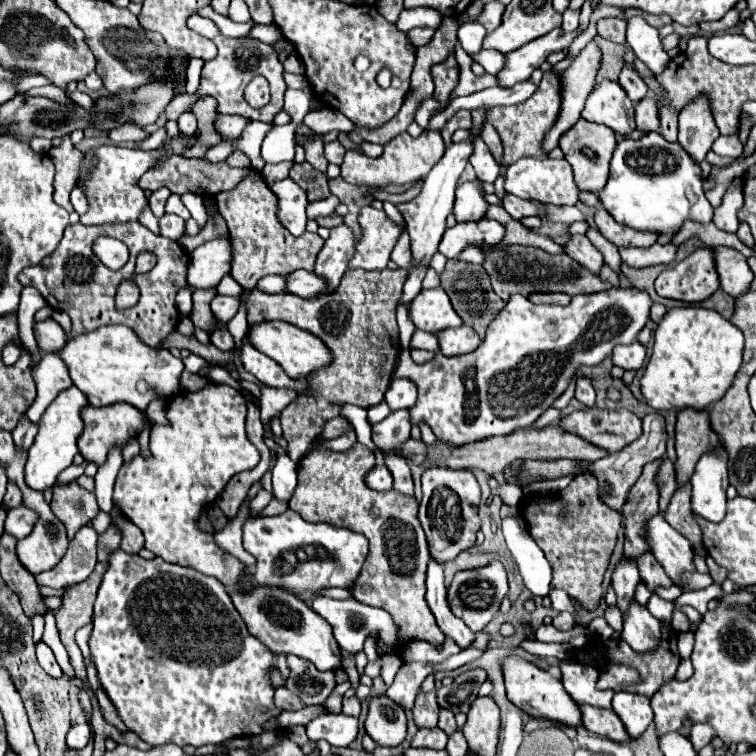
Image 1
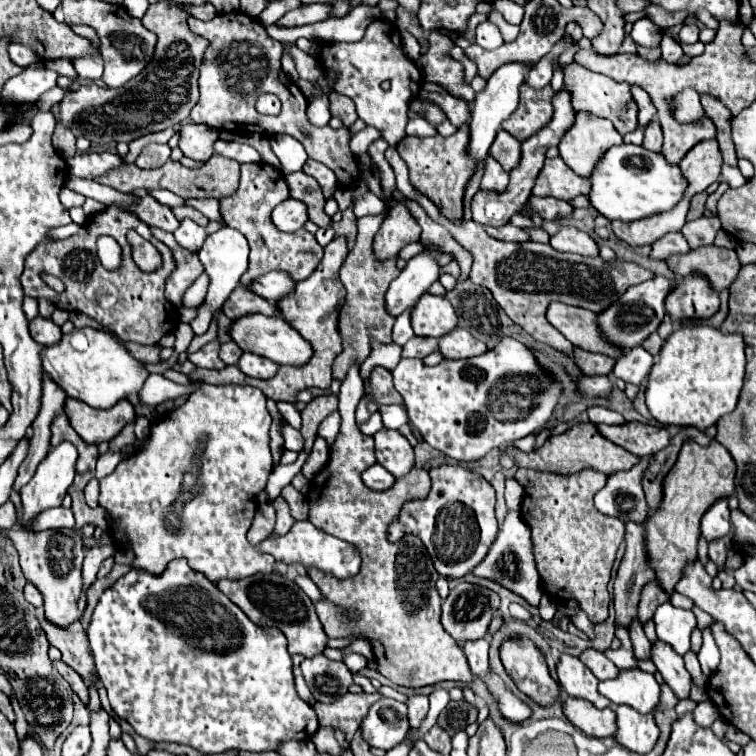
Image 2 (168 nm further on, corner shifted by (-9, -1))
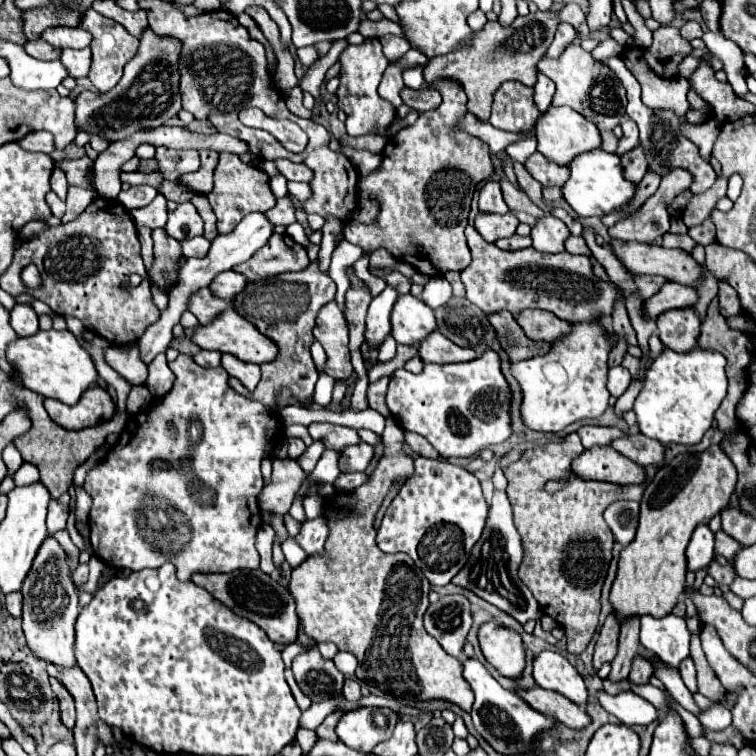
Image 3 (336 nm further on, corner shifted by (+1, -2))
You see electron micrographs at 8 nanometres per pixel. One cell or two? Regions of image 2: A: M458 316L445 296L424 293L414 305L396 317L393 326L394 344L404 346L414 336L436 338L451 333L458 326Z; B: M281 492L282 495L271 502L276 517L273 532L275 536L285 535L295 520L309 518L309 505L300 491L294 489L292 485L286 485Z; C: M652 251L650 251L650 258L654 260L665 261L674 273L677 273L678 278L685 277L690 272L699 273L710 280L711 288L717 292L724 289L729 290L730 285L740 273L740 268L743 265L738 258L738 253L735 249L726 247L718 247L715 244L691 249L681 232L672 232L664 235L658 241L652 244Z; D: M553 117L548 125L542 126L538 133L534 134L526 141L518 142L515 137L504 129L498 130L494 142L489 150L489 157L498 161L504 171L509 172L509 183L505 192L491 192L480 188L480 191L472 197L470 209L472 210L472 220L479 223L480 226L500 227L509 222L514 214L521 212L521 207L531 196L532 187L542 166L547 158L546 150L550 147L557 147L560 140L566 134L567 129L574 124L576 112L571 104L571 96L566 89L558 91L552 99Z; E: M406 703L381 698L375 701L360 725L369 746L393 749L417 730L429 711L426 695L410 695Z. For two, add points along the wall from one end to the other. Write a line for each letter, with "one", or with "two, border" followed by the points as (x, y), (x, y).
A: two, border (412, 308), (410, 314), (411, 329), (415, 335)
B: two, border (281, 495), (286, 501), (290, 515), (294, 520)
C: two, border (691, 250), (679, 255), (672, 255), (665, 262)
D: two, border (521, 142), (520, 161), (509, 172)
E: two, border (405, 703), (409, 725), (408, 736)

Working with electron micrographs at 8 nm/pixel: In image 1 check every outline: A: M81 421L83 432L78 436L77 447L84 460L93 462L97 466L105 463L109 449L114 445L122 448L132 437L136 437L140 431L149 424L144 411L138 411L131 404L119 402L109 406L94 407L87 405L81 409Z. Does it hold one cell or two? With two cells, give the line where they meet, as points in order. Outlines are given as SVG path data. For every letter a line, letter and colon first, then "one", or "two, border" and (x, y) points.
A: one

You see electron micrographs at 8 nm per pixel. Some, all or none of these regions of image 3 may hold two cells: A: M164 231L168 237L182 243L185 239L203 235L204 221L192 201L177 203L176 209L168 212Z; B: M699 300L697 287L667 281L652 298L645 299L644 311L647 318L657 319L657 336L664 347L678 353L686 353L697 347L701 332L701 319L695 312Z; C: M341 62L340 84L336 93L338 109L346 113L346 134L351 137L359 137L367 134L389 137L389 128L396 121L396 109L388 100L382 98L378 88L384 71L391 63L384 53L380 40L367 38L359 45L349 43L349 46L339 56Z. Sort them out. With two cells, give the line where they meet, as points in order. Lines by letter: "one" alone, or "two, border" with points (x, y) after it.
A: one
B: two, border (694, 309), (691, 307), (668, 309), (657, 319)
C: one

